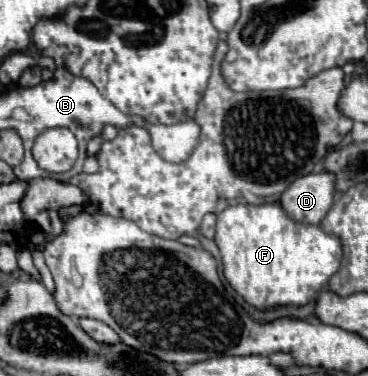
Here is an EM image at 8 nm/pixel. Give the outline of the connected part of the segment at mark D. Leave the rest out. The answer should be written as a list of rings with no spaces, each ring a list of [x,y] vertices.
[[[320,172],[296,178],[296,182],[284,190],[278,202],[294,222],[318,226],[324,214],[330,210],[334,194],[336,190],[332,186],[332,174]]]

